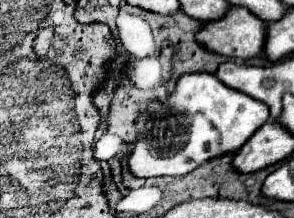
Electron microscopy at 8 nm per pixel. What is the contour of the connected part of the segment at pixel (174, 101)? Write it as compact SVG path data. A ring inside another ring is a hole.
M185 74L179 78L175 90L165 102L151 102L139 116L139 138L129 156L129 170L139 178L149 176L183 176L195 170L205 160L217 158L219 154L237 152L257 128L269 120L269 108L217 80L215 74Z

